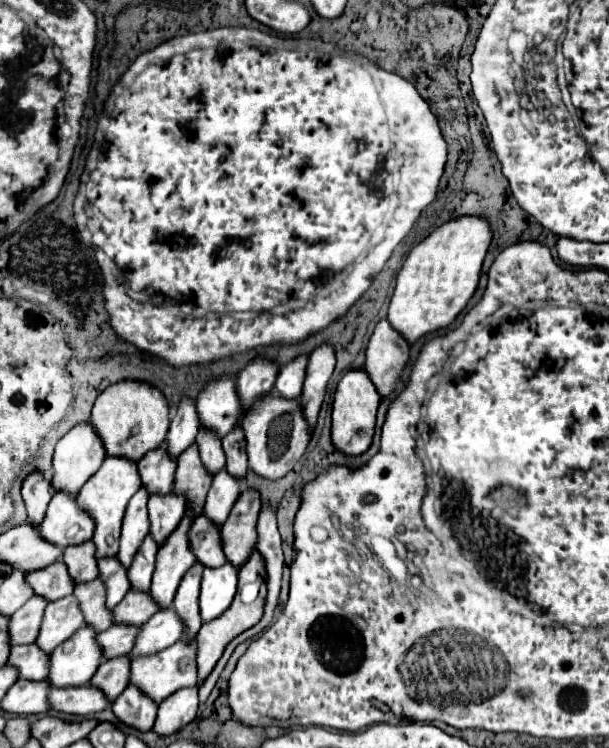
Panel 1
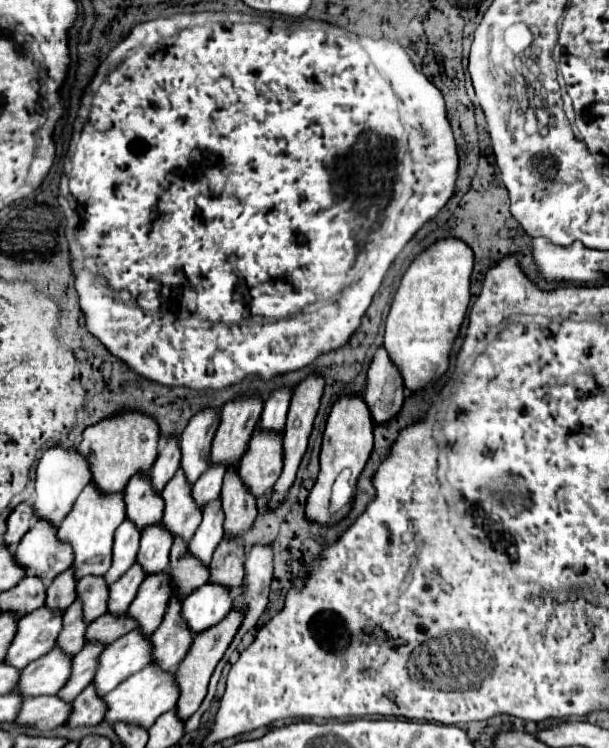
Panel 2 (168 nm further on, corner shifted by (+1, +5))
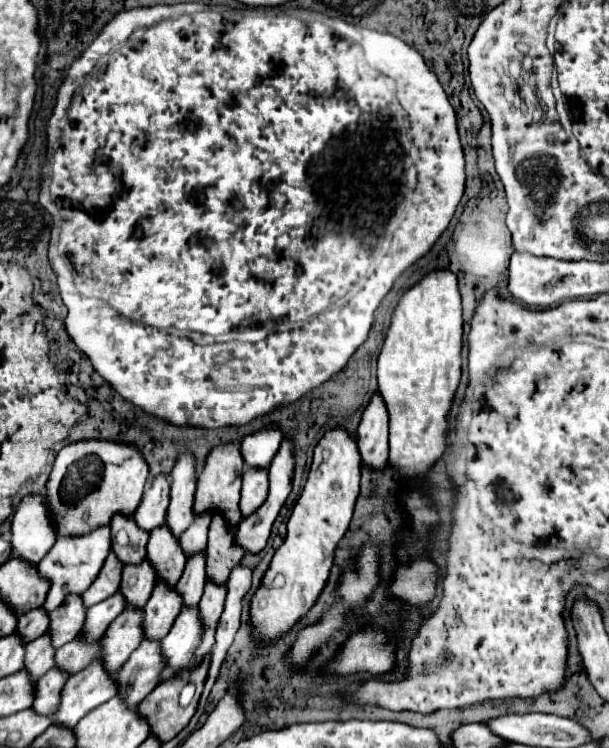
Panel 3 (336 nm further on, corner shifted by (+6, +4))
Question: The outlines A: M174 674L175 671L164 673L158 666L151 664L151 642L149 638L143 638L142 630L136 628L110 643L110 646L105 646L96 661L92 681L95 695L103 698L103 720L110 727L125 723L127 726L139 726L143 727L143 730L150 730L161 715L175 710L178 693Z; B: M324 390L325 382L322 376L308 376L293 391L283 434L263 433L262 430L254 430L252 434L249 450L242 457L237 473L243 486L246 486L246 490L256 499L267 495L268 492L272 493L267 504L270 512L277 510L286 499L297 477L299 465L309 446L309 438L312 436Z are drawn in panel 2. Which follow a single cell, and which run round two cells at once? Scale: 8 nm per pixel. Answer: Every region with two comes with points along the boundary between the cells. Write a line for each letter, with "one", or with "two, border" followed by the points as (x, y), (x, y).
A: two, border (150, 664), (146, 664), (136, 673), (120, 682), (103, 698)
B: two, border (283, 434), (281, 441), (281, 471), (273, 483), (271, 491)

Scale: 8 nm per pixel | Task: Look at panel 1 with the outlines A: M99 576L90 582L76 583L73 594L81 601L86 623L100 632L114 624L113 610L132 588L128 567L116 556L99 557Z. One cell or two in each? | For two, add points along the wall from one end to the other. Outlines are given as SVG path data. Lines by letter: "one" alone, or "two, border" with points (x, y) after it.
A: two, border (98, 576), (106, 588), (106, 605), (111, 608)

